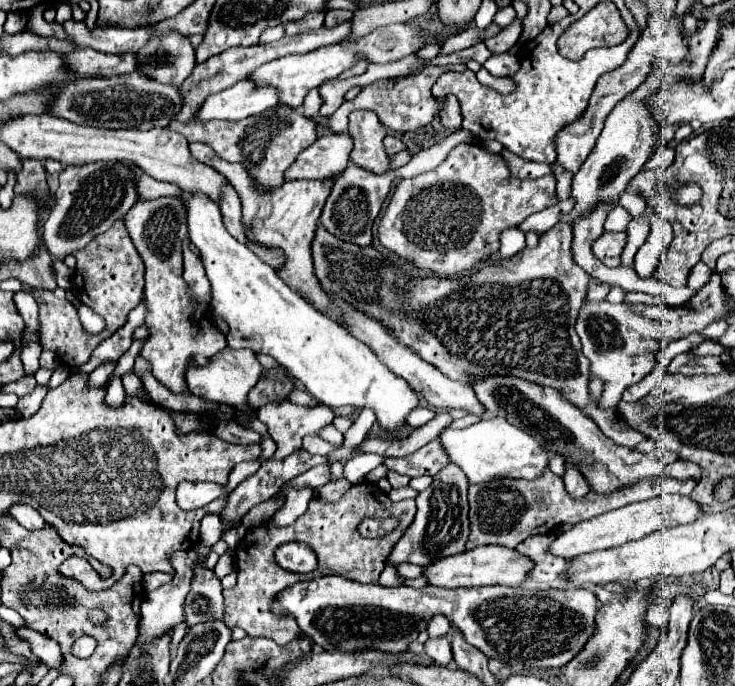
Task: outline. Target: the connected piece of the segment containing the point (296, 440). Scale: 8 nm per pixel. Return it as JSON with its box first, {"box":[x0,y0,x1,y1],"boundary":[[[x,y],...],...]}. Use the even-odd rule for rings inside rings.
{"box":[258,400,334,460],"boundary":[[[284,400],[262,406],[258,410],[258,420],[268,426],[268,434],[278,444],[276,454],[267,460],[282,460],[301,449],[302,438],[306,434],[318,434],[320,428],[330,424],[334,414],[324,405],[304,408]]]}

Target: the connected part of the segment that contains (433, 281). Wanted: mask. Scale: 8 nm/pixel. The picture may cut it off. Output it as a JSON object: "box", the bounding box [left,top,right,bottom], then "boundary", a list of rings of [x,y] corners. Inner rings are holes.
{"box":[312,222,656,454],"boundary":[[[320,222],[316,228],[316,236],[312,240],[312,258],[314,272],[320,280],[324,292],[332,294],[364,312],[368,318],[386,326],[392,336],[396,336],[402,344],[412,348],[422,360],[436,366],[442,374],[452,380],[462,380],[468,386],[472,378],[484,378],[484,374],[510,374],[516,378],[524,378],[536,382],[540,386],[552,386],[564,394],[574,406],[582,408],[598,428],[614,440],[618,446],[626,446],[638,450],[642,454],[650,454],[656,450],[656,442],[646,438],[640,432],[634,432],[626,422],[616,418],[616,408],[602,410],[598,400],[590,400],[590,360],[582,354],[582,346],[578,334],[574,330],[578,312],[586,300],[588,286],[592,282],[600,282],[586,274],[580,266],[572,262],[570,256],[572,230],[564,230],[564,226],[554,226],[546,234],[542,234],[540,244],[536,248],[524,248],[508,260],[486,262],[480,270],[466,274],[462,278],[438,278],[438,276],[422,276],[414,278],[400,264],[396,264],[396,256],[376,250],[374,246],[362,248],[332,236]]]}

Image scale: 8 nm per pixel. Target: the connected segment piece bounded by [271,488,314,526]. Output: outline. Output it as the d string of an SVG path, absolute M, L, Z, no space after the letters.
M306 488L302 490L288 489L285 491L286 502L271 518L276 526L292 524L308 507L308 502L313 497L314 490Z

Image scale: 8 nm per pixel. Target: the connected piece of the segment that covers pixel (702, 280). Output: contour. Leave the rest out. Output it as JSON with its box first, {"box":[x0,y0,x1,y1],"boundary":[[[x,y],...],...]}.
{"box":[687,261,712,291],"boundary":[[[699,261],[690,271],[687,286],[697,291],[709,281],[711,274],[712,270],[703,261]]]}

